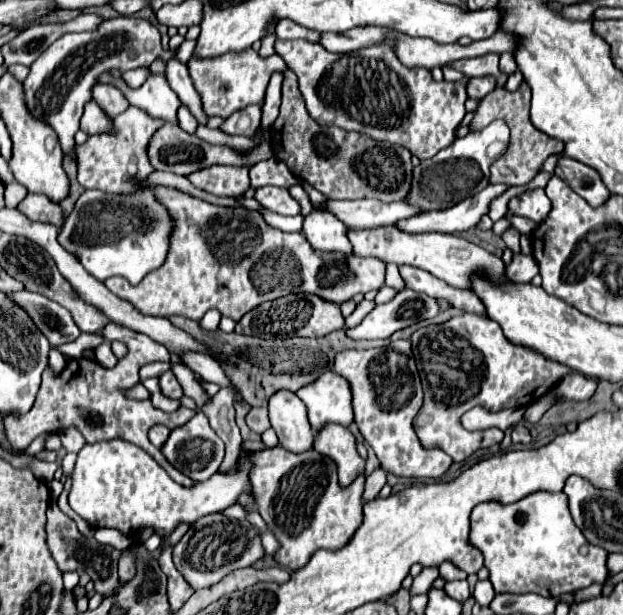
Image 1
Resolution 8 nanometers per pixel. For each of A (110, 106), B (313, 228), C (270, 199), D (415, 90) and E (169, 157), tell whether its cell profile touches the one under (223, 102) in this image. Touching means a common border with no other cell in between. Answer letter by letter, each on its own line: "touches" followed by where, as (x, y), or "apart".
A: apart
B: apart
C: apart
D: touches (282, 58)
E: apart

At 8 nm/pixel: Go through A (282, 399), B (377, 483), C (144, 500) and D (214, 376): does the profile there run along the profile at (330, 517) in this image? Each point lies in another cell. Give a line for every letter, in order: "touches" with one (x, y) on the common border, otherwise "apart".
A: touches (294, 452)
B: touches (363, 490)
C: touches (248, 472)
D: apart

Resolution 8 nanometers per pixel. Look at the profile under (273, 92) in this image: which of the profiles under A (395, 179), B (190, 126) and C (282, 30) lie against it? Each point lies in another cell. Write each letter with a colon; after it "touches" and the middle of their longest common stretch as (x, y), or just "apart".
A: touches (280, 101)
B: apart
C: apart

